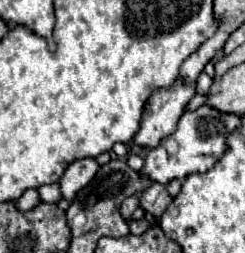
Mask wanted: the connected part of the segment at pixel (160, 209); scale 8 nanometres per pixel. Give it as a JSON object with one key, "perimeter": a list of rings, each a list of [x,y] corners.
{"perimeter":[[[154,182],[150,188],[146,188],[140,194],[140,206],[146,212],[154,214],[156,218],[160,218],[166,212],[166,208],[168,208],[170,202],[172,202],[172,198],[170,198],[166,186],[164,184],[158,184],[158,182]]]}

